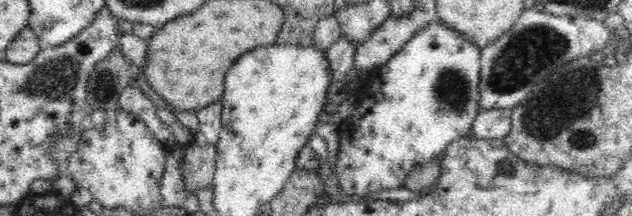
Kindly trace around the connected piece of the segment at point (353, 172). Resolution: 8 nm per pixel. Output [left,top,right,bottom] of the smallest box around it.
[335,17,481,196]

